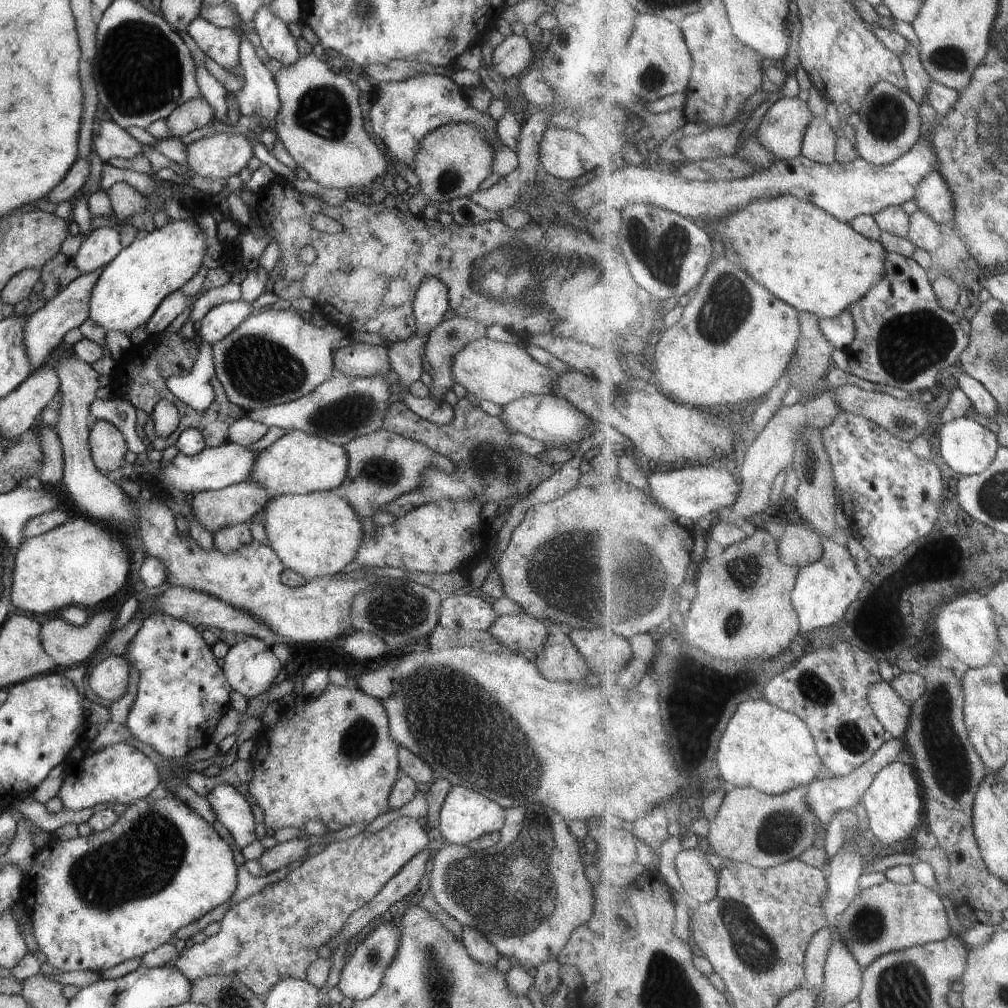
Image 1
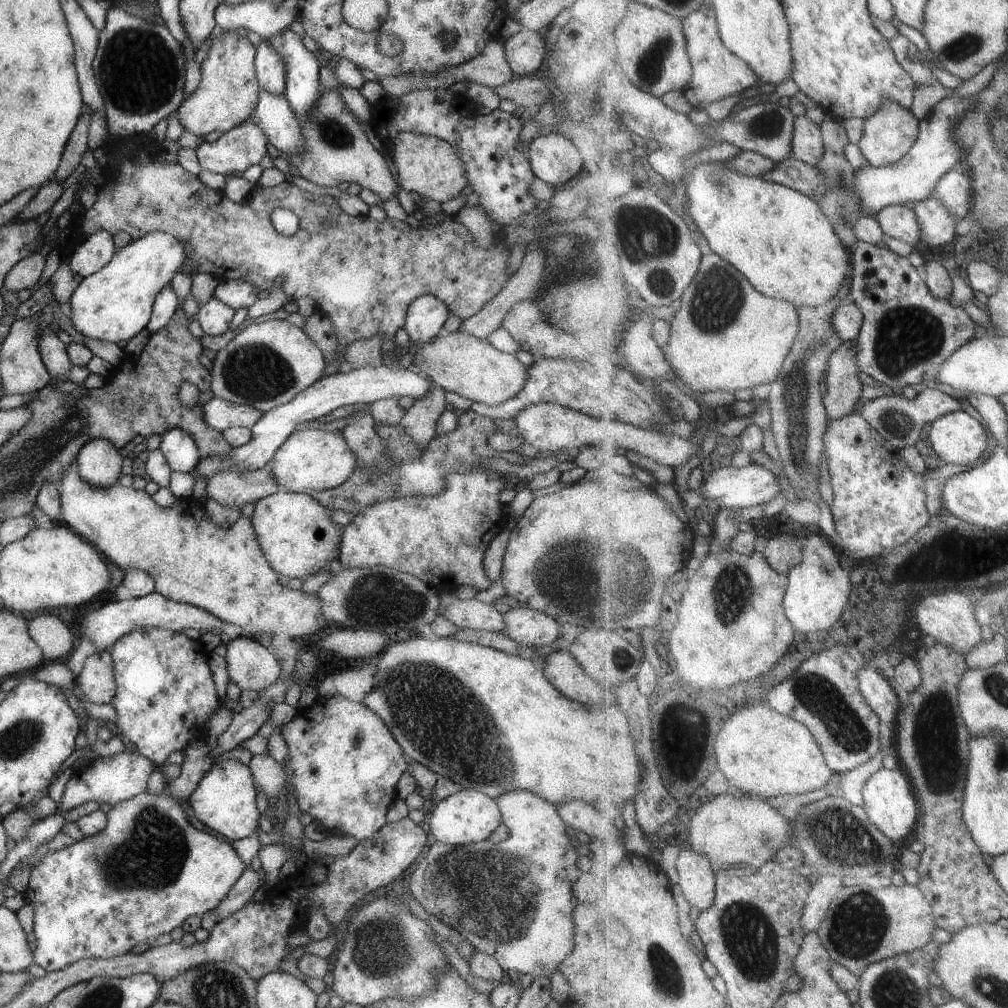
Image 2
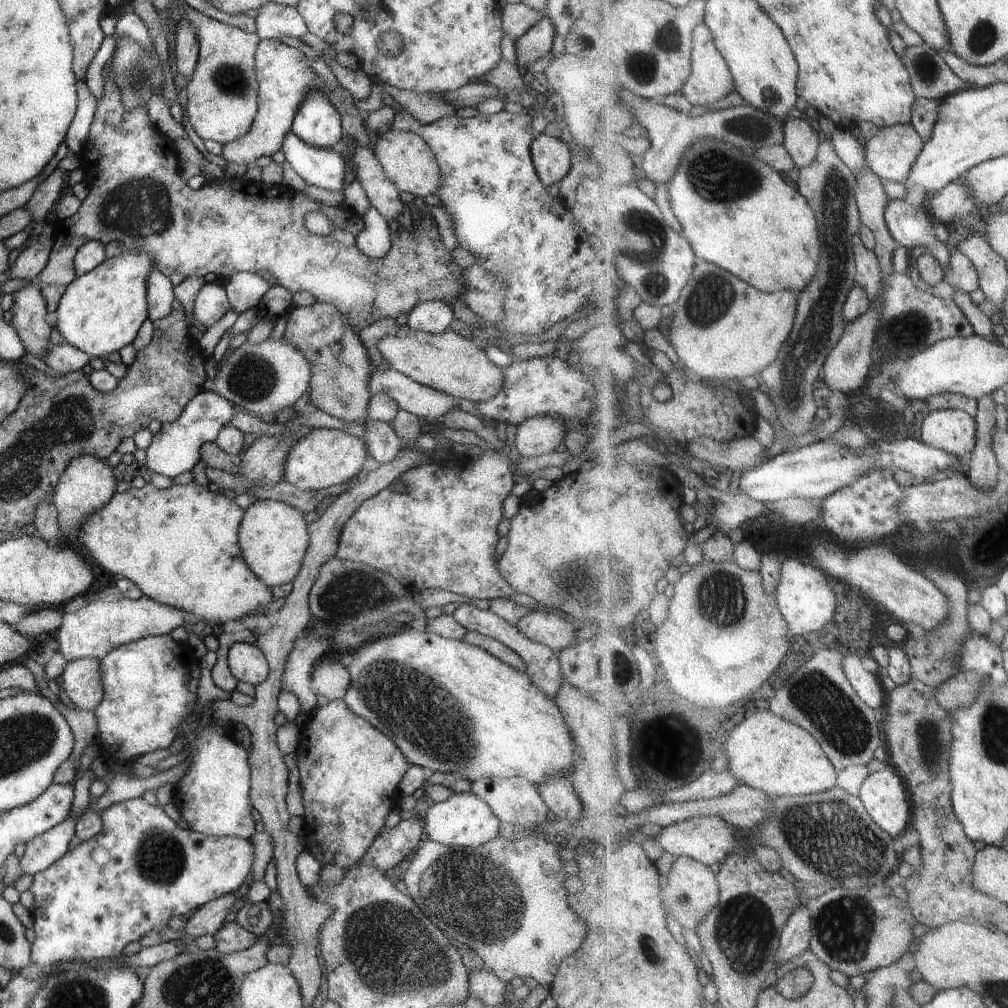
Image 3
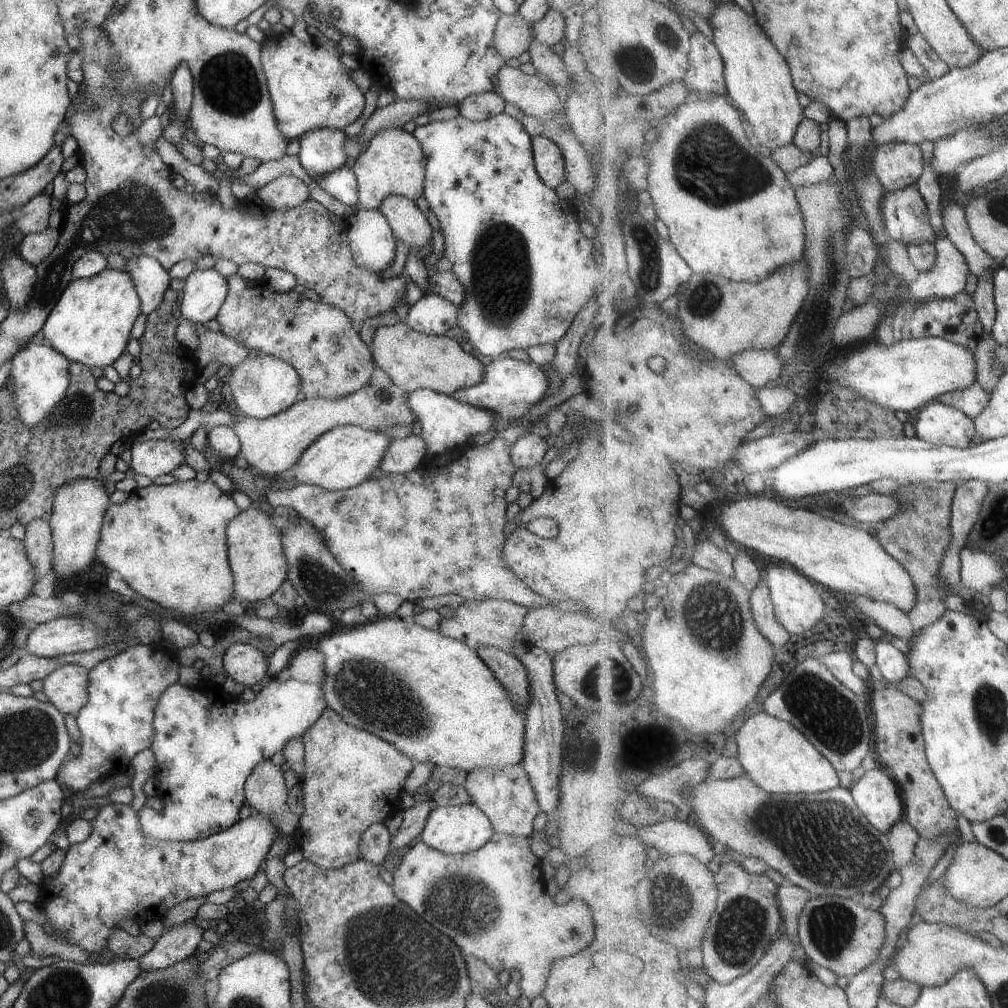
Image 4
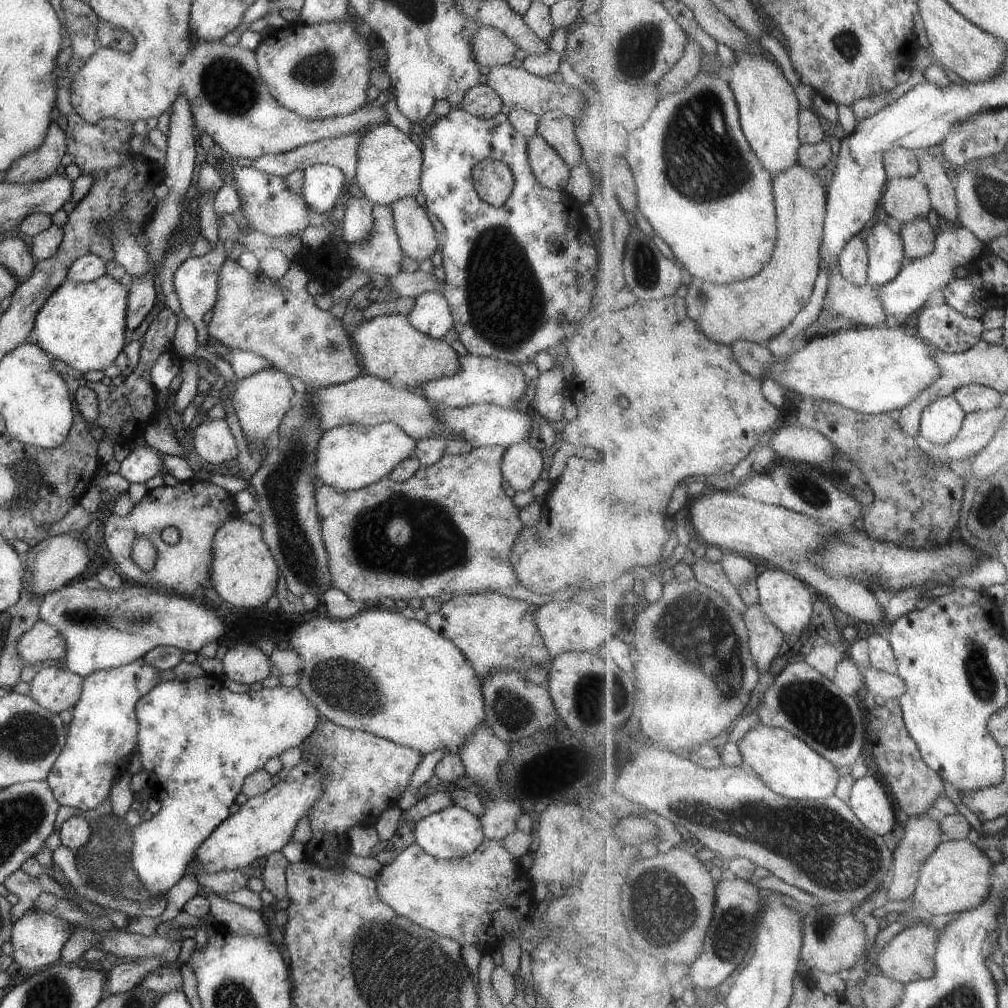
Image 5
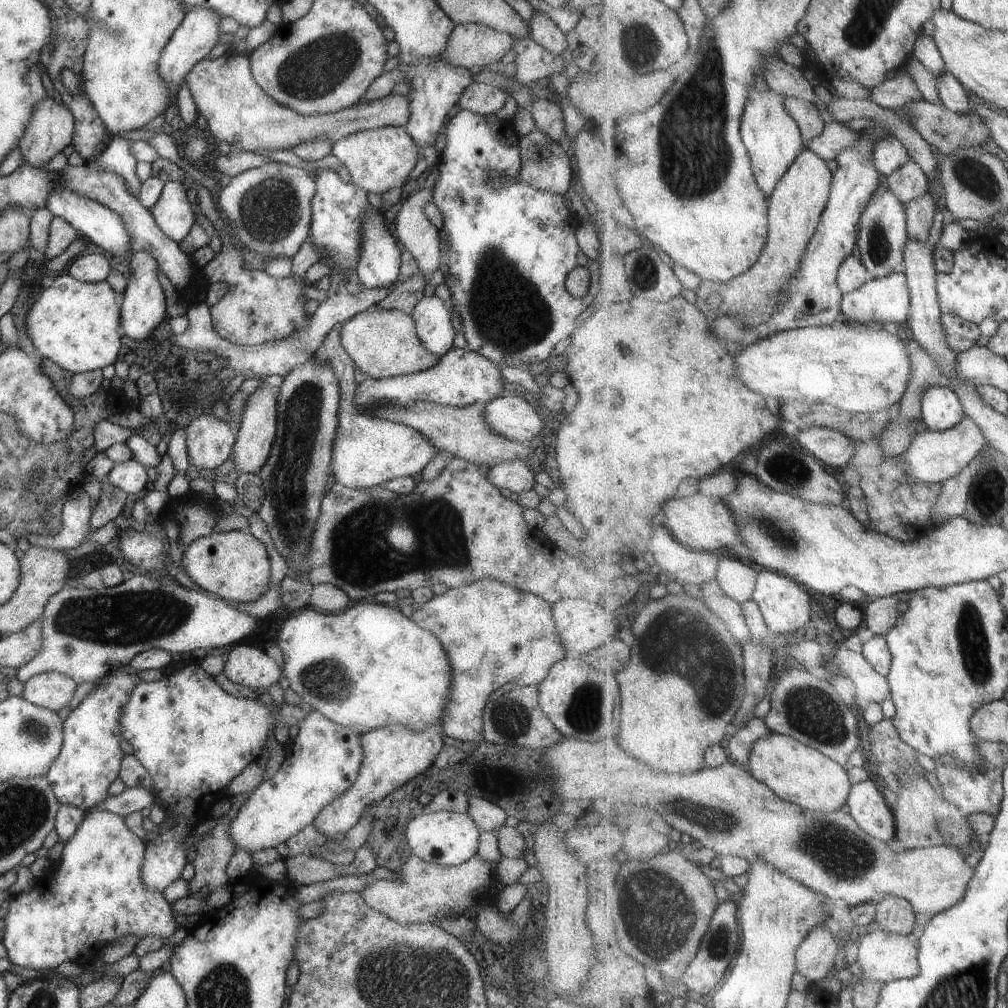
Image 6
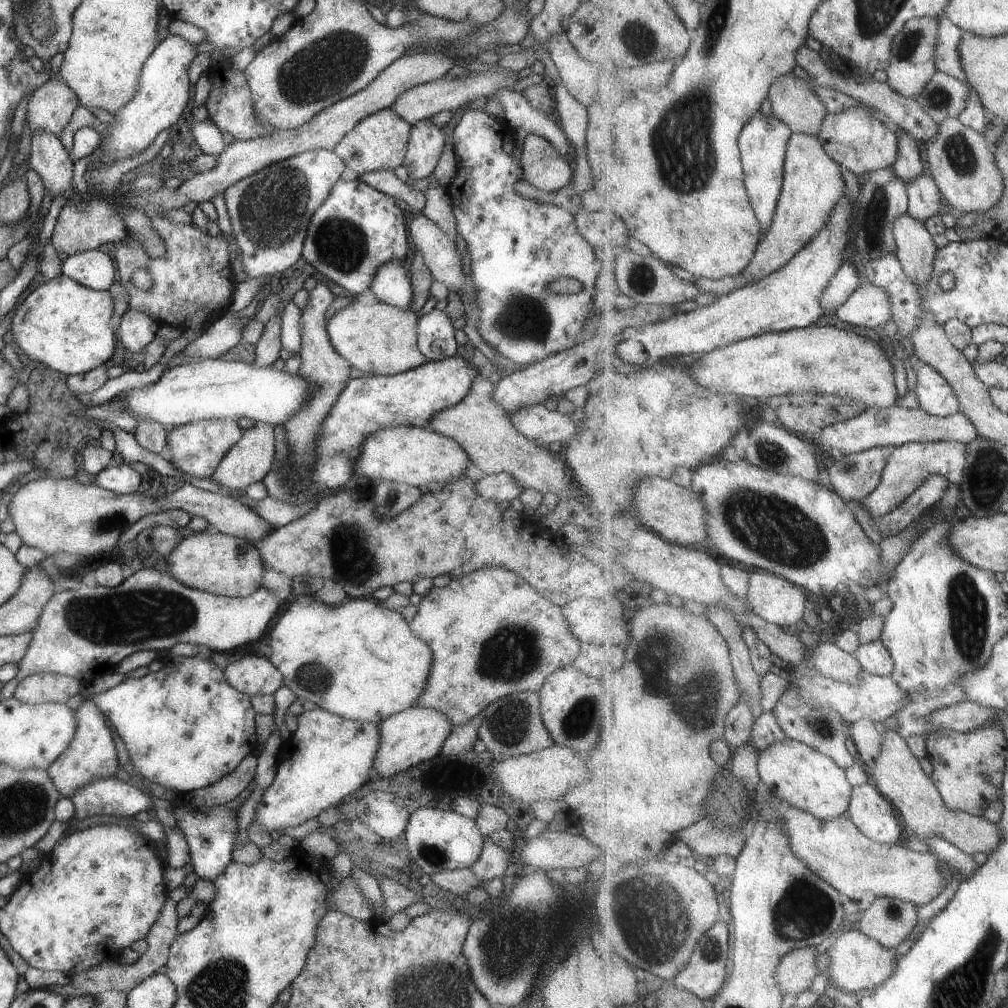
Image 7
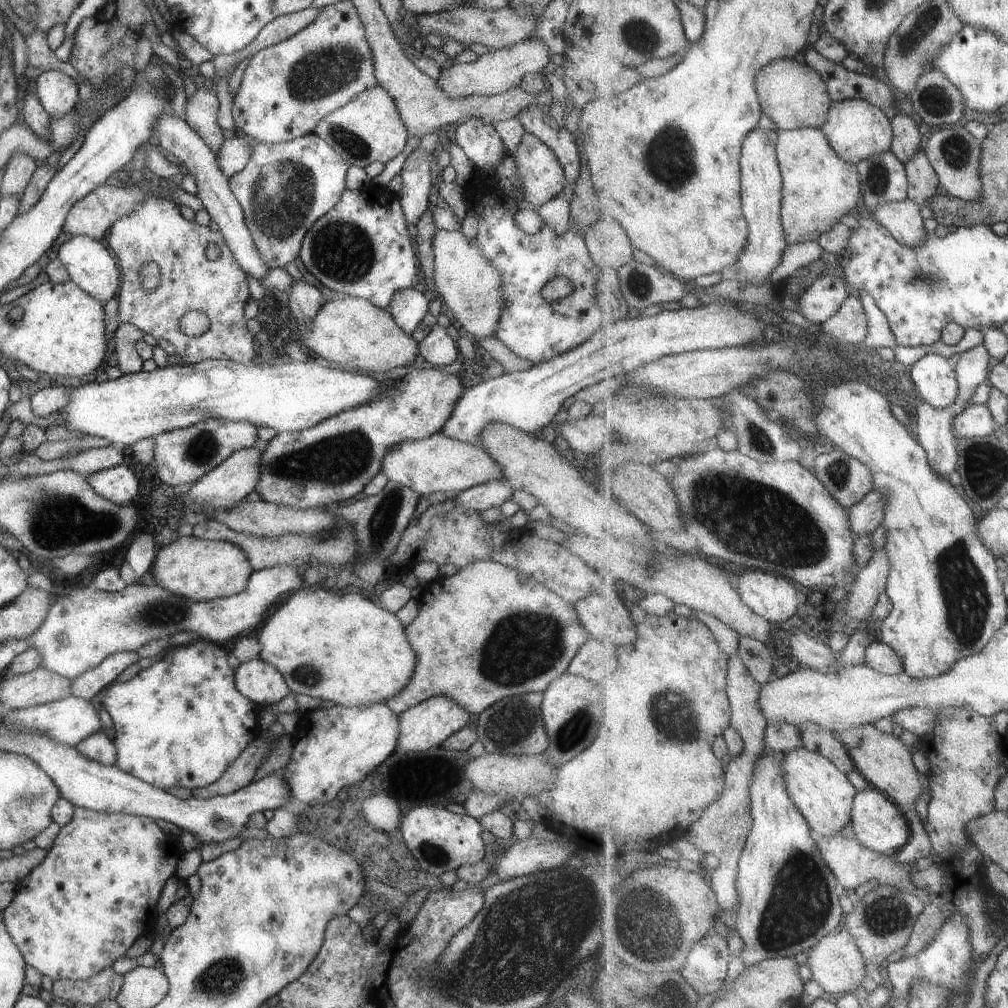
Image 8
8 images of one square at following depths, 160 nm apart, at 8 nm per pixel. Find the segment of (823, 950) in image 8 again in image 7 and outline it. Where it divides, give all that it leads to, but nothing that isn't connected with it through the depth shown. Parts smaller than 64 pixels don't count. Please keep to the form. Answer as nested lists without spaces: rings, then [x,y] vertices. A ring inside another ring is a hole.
[[[856,926],[844,930],[843,935],[827,949],[827,952],[830,959],[827,973],[831,982],[845,992],[858,995],[884,985],[899,966],[900,956],[897,950],[883,946],[877,939],[861,932]]]

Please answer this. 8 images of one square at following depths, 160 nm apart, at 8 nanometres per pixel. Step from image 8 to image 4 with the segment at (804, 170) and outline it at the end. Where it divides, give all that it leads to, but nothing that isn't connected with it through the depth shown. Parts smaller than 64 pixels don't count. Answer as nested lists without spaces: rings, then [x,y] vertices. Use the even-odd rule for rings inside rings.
[[[804,258],[801,263],[794,263],[783,269],[778,269],[767,280],[757,284],[735,282],[714,274],[695,273],[679,294],[677,316],[682,322],[682,330],[686,339],[696,347],[696,350],[703,349],[713,359],[732,364],[732,359],[735,359],[738,353],[743,353],[744,350],[777,350],[788,337],[789,328],[793,326],[797,313],[804,308],[804,302],[809,292],[807,269],[808,263]]]

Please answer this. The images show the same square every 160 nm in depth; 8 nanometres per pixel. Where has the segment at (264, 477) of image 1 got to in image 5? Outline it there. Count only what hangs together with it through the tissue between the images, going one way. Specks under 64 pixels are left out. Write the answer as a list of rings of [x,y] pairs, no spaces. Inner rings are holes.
[[[355,423],[337,425],[323,431],[314,446],[314,476],[321,480],[323,485],[329,485],[340,491],[352,491],[377,482],[378,478],[389,474],[396,462],[414,455],[416,440],[407,436],[403,430],[393,423],[379,423],[376,425],[360,425]]]

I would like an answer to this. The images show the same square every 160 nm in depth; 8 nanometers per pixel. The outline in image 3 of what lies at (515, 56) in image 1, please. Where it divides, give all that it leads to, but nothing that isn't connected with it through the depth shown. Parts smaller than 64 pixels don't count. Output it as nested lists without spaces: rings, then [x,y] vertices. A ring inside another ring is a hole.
[[[545,15],[538,20],[529,30],[526,30],[518,39],[514,40],[516,64],[519,71],[526,71],[526,66],[543,58],[550,52],[551,40],[555,35],[552,22]]]

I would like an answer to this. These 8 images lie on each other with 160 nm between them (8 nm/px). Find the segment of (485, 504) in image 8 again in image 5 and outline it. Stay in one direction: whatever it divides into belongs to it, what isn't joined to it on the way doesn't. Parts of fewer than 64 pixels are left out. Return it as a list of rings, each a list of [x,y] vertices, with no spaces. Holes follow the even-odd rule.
[[[526,438],[521,442],[509,445],[504,450],[502,461],[500,462],[500,471],[502,472],[503,480],[507,480],[507,484],[510,484],[514,492],[529,490],[535,480],[538,479],[539,472],[541,472],[541,455],[539,453],[527,443]]]

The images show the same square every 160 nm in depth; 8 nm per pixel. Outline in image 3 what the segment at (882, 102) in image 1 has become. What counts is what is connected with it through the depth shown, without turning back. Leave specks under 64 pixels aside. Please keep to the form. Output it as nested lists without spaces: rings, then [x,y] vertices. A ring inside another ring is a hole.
[[[912,123],[884,126],[866,142],[868,166],[881,179],[903,183],[924,149],[924,143]]]

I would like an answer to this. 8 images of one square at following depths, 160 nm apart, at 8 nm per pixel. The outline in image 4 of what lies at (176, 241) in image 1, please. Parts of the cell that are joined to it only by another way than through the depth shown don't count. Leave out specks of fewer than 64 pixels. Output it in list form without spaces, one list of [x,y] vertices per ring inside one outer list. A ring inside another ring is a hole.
[[[106,266],[93,276],[69,281],[40,329],[46,343],[60,352],[69,362],[102,369],[125,351],[130,338],[130,330],[139,313],[140,300],[129,273],[126,270],[109,269]]]

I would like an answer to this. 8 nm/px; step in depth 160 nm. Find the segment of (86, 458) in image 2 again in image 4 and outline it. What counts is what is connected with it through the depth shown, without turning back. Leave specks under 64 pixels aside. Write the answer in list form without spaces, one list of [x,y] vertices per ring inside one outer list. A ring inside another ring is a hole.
[[[77,477],[54,490],[48,523],[53,544],[52,568],[59,579],[81,571],[95,561],[94,551],[100,538],[101,521],[109,505],[108,496],[100,479]]]

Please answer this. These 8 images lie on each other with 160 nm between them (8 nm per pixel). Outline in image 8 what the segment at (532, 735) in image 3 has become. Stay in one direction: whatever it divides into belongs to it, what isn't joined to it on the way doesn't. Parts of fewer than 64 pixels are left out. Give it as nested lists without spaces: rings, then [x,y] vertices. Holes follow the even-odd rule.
[[[301,588],[274,609],[257,630],[256,639],[262,646],[258,658],[274,666],[295,694],[329,700],[344,707],[368,707],[392,698],[412,677],[416,654],[407,642],[401,622],[395,613],[359,594],[333,594],[332,590]]]

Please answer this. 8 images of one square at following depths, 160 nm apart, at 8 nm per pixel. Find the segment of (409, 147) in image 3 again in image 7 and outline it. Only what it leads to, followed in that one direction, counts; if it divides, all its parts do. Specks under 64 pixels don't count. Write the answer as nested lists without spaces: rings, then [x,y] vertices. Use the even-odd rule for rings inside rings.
[[[389,107],[362,118],[349,132],[346,132],[332,150],[344,166],[359,176],[371,170],[392,170],[404,163],[411,125],[399,118]]]

